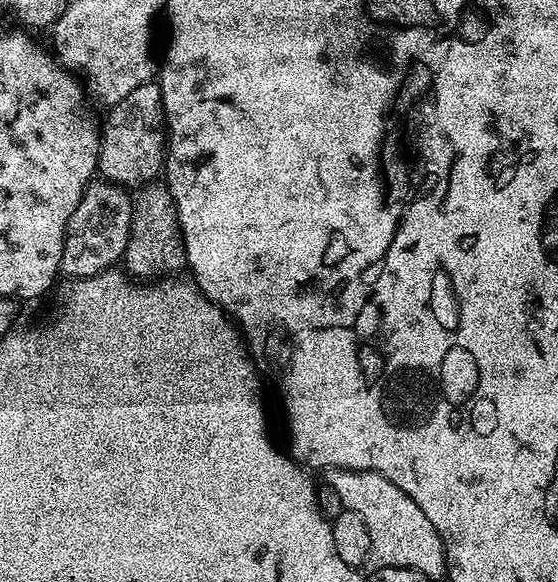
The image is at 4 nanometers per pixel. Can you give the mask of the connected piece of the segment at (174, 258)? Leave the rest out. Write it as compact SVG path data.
M158 181L143 184L133 194L131 203L133 217L124 256L125 270L138 281L154 281L181 272L178 270L186 267L186 252L182 249L175 201L168 188Z

